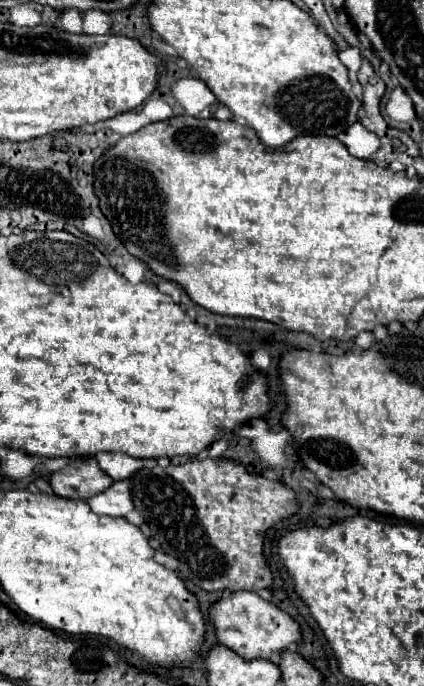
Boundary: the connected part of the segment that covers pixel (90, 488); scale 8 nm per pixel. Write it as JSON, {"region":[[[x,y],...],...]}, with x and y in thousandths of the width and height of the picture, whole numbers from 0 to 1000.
{"region":[[[224,668],[205,671],[163,671],[163,676],[134,688],[120,691],[116,706],[125,717],[144,726],[163,729],[210,729],[215,723],[229,723],[248,711],[267,706],[262,694],[248,691]]]}

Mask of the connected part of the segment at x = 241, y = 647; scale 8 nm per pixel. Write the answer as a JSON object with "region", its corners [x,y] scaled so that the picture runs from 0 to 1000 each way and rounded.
{"region":[[[573,860],[573,863],[531,866],[517,878],[498,883],[493,898],[517,936],[583,962],[601,959],[634,962],[644,953],[663,953],[686,939],[705,939],[715,933],[710,913],[677,892],[653,886],[644,878],[620,875],[601,863]]]}

